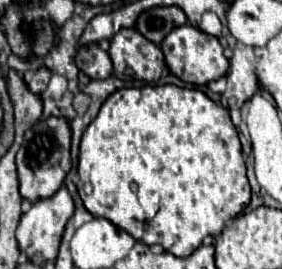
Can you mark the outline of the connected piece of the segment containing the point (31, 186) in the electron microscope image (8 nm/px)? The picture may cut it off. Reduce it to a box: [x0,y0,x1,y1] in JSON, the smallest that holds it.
[16,118,72,202]

